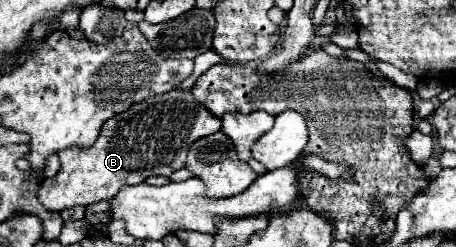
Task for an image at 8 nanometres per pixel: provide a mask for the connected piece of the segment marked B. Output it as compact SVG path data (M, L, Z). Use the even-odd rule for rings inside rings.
M168 91L156 97L150 97L142 103L134 103L128 111L122 115L114 115L102 125L102 131L92 147L72 147L72 149L62 149L60 155L60 171L52 179L44 179L40 189L38 189L38 201L50 209L50 211L62 211L68 207L76 205L90 205L98 201L108 201L112 199L124 185L140 185L152 175L172 175L176 169L182 169L186 165L186 155L190 145L206 137L210 133L216 133L222 127L220 119L214 117L204 105L196 103L190 91Z

